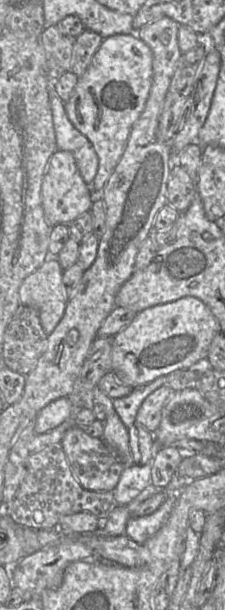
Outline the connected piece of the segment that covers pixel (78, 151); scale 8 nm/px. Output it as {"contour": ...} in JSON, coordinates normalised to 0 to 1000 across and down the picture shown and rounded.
{"contour":[[[222,133],[222,174],[231,180],[253,246],[307,248],[333,259],[356,285],[409,305],[436,282],[436,256],[400,231],[307,197],[284,167]]]}

